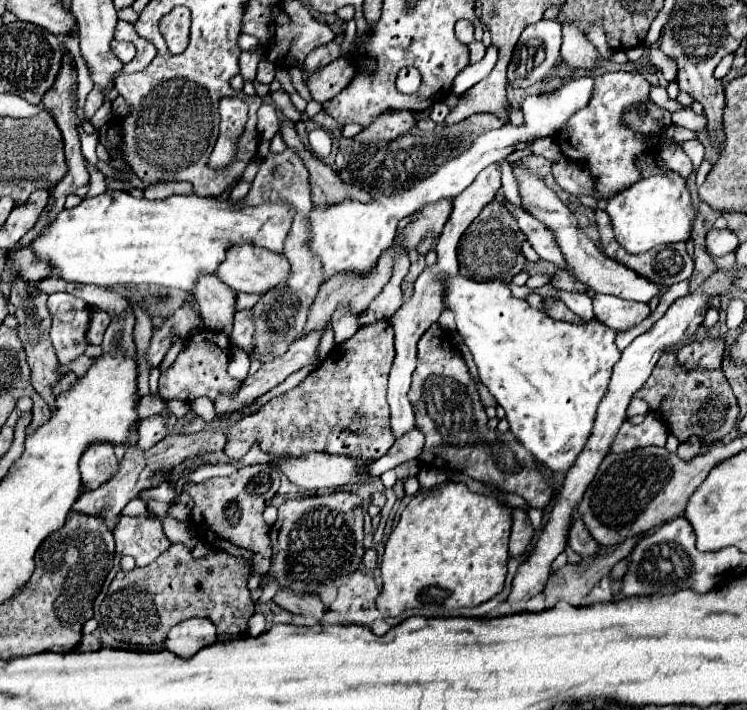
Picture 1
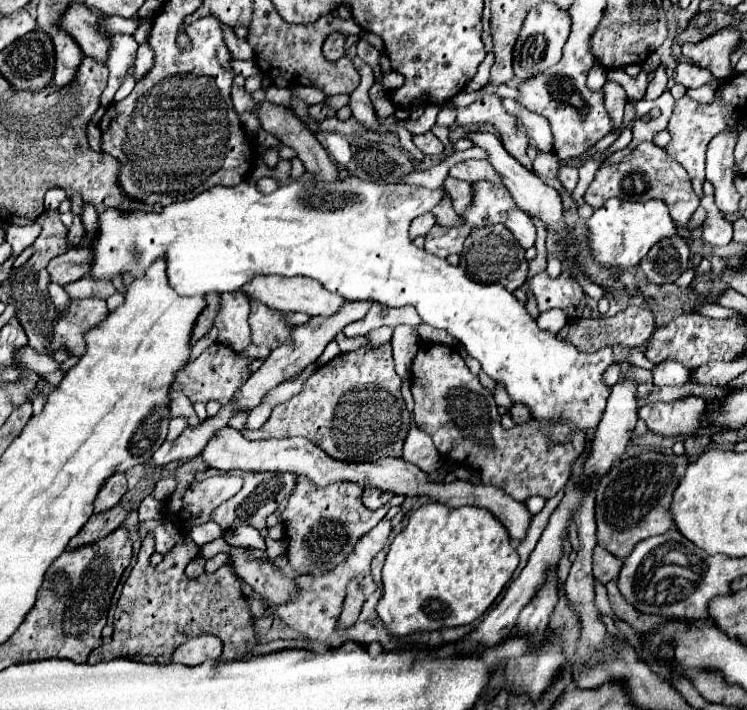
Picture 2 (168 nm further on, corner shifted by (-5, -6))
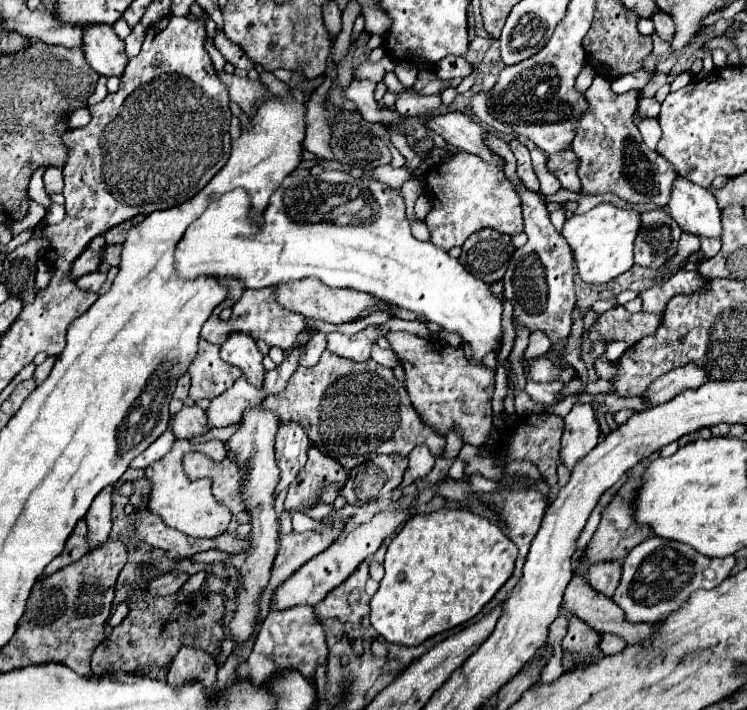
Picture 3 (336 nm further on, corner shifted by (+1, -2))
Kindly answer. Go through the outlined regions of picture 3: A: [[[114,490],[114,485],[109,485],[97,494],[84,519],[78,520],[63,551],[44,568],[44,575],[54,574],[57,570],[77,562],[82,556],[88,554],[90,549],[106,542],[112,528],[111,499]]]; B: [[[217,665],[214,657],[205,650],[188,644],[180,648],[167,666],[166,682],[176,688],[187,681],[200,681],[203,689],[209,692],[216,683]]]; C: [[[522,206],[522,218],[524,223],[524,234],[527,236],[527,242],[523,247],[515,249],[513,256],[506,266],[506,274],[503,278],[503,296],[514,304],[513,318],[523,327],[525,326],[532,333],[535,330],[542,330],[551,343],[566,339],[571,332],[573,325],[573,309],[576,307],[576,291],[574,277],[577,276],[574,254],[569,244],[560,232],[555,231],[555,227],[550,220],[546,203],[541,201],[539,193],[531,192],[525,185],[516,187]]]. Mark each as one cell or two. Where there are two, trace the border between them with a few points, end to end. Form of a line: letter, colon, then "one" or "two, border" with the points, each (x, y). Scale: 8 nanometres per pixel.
A: two, border (84, 519), (87, 526), (87, 544), (89, 549)
B: one
C: one

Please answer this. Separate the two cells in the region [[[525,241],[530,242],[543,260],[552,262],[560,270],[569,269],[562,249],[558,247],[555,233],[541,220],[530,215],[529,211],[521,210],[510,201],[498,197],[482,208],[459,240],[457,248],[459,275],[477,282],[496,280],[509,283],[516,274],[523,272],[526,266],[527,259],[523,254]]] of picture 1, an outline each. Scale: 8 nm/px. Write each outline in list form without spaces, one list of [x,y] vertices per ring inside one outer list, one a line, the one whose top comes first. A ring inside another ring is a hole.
[[[498,197],[492,200],[482,208],[459,240],[459,275],[477,282],[496,280],[509,283],[526,266],[527,259],[523,254],[525,241],[526,236],[518,227],[514,213],[505,205],[504,199]]]
[[[504,201],[504,203],[514,213],[518,227],[540,258],[552,262],[560,270],[568,270],[569,265],[567,265],[565,256],[562,255],[562,249],[558,247],[555,233],[541,220],[530,215],[529,211],[521,210],[510,201]]]

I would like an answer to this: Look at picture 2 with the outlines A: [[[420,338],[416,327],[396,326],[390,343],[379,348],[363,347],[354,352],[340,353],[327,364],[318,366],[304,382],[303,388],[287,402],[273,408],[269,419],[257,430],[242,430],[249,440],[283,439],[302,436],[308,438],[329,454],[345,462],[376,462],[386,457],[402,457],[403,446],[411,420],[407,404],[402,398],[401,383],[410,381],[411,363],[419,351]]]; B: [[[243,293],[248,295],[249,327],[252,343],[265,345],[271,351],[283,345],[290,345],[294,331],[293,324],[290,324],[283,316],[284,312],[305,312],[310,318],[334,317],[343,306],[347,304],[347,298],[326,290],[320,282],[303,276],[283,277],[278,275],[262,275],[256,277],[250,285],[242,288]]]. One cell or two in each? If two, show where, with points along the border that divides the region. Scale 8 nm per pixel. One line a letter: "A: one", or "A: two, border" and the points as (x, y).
A: two, border (390, 343), (394, 371), (402, 380)
B: two, border (248, 297), (257, 298), (269, 307), (277, 309), (282, 313)

